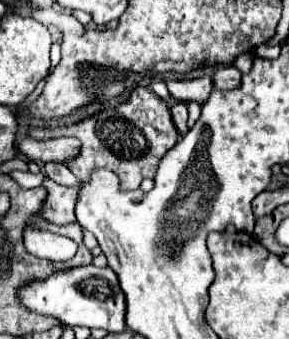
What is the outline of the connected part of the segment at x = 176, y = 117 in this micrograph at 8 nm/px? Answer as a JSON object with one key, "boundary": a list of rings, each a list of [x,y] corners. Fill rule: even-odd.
{"boundary":[[[177,103],[171,107],[171,117],[173,117],[173,123],[179,131],[179,137],[183,137],[187,133],[187,105],[185,103]]]}

